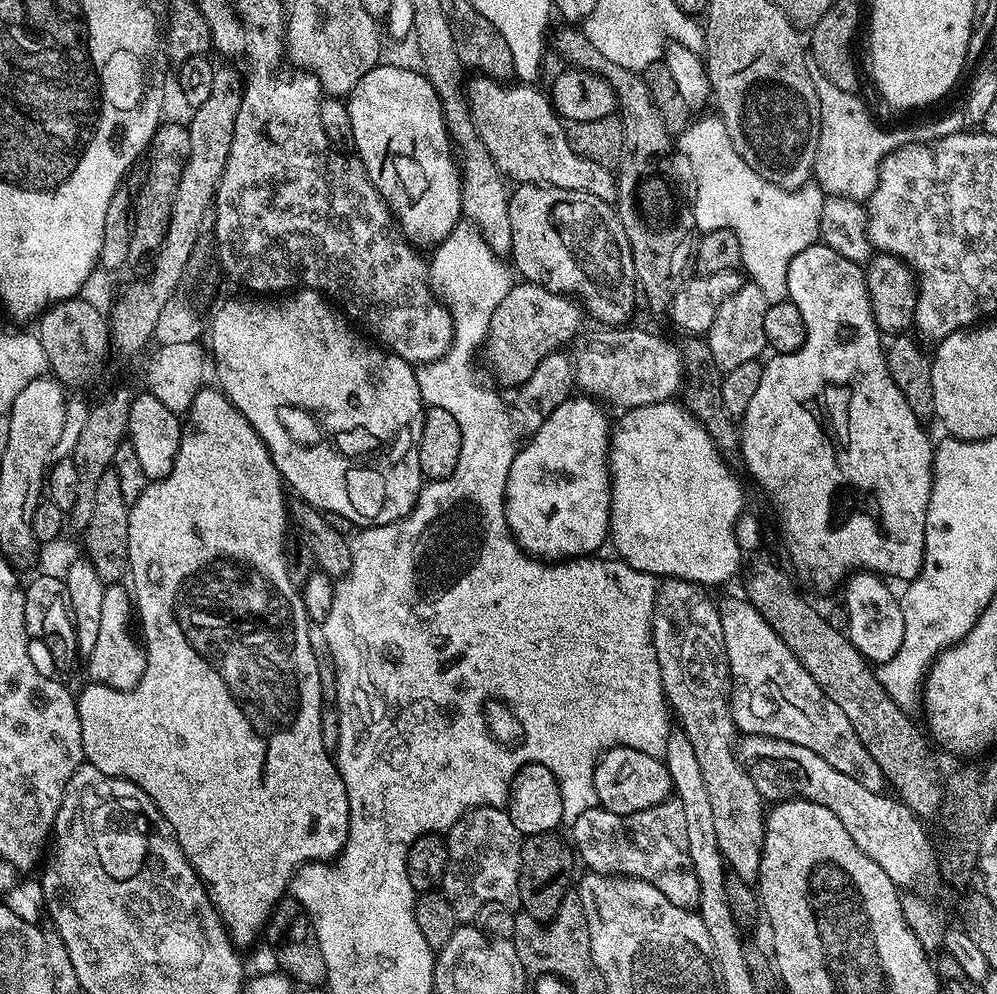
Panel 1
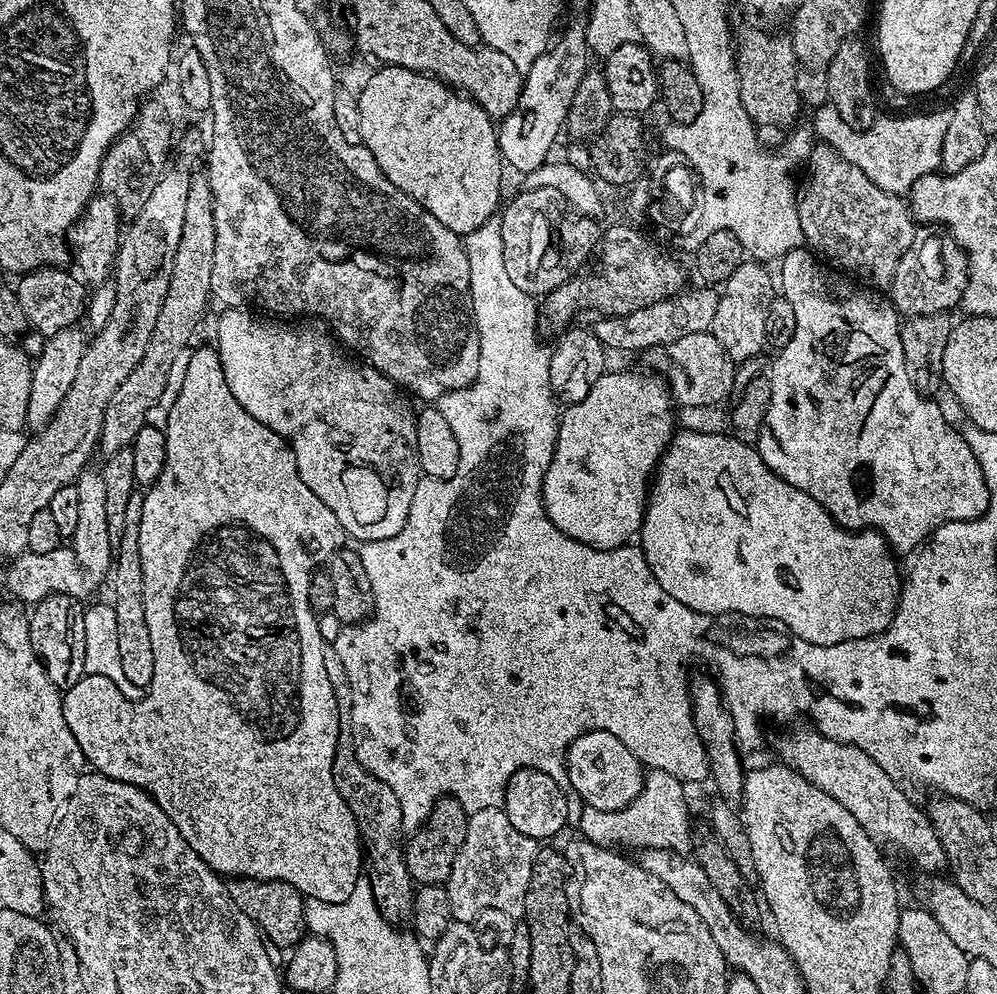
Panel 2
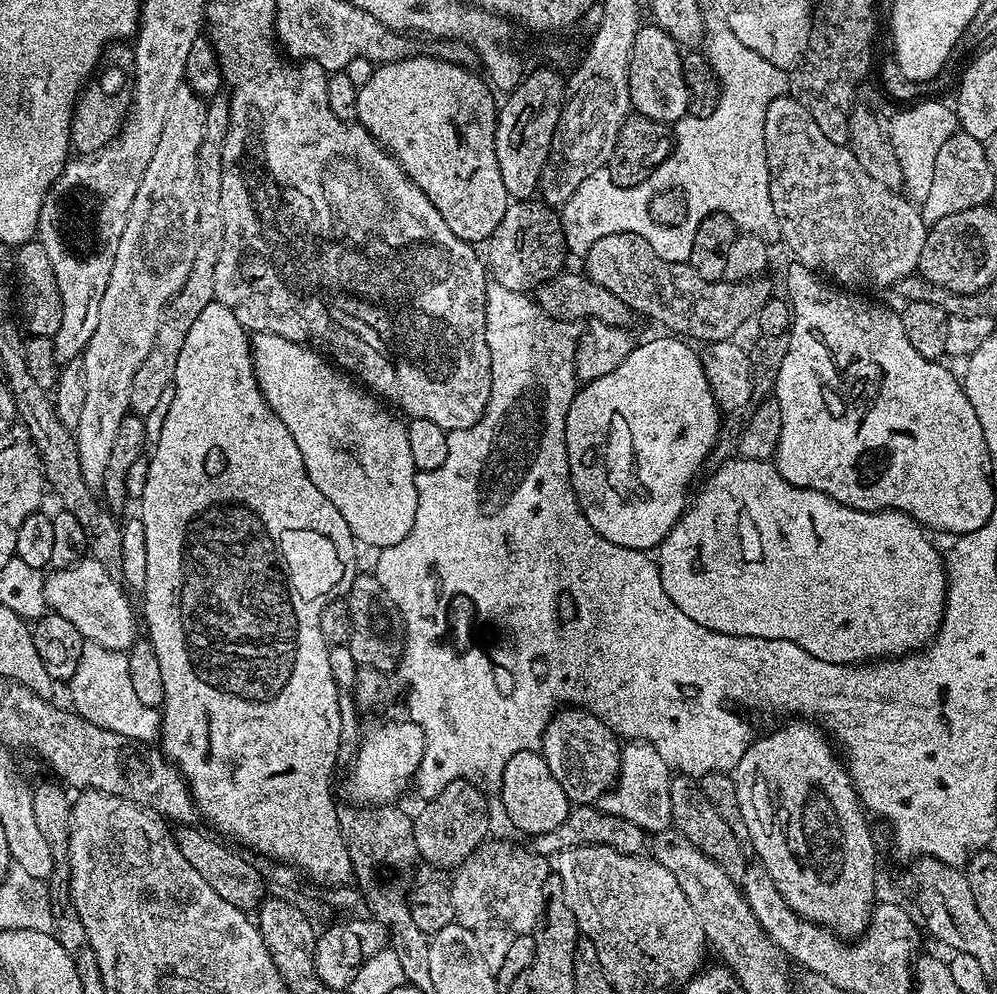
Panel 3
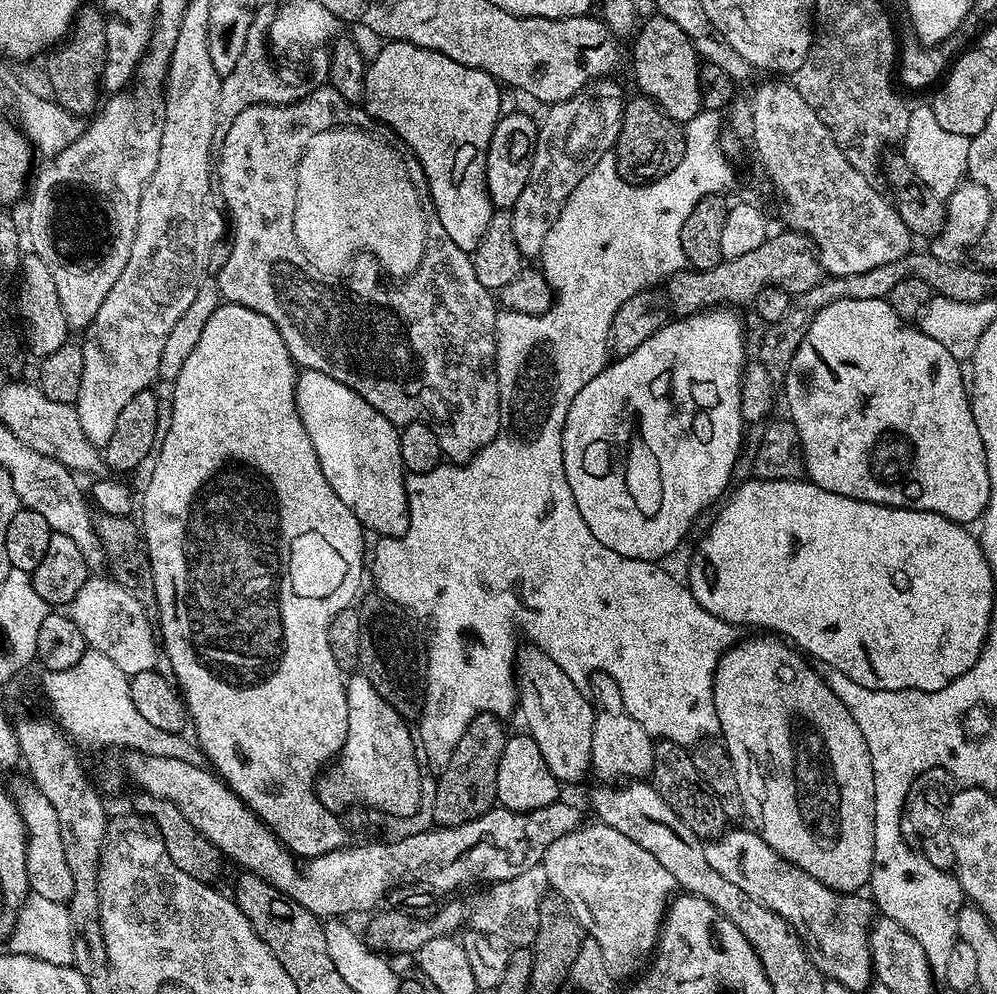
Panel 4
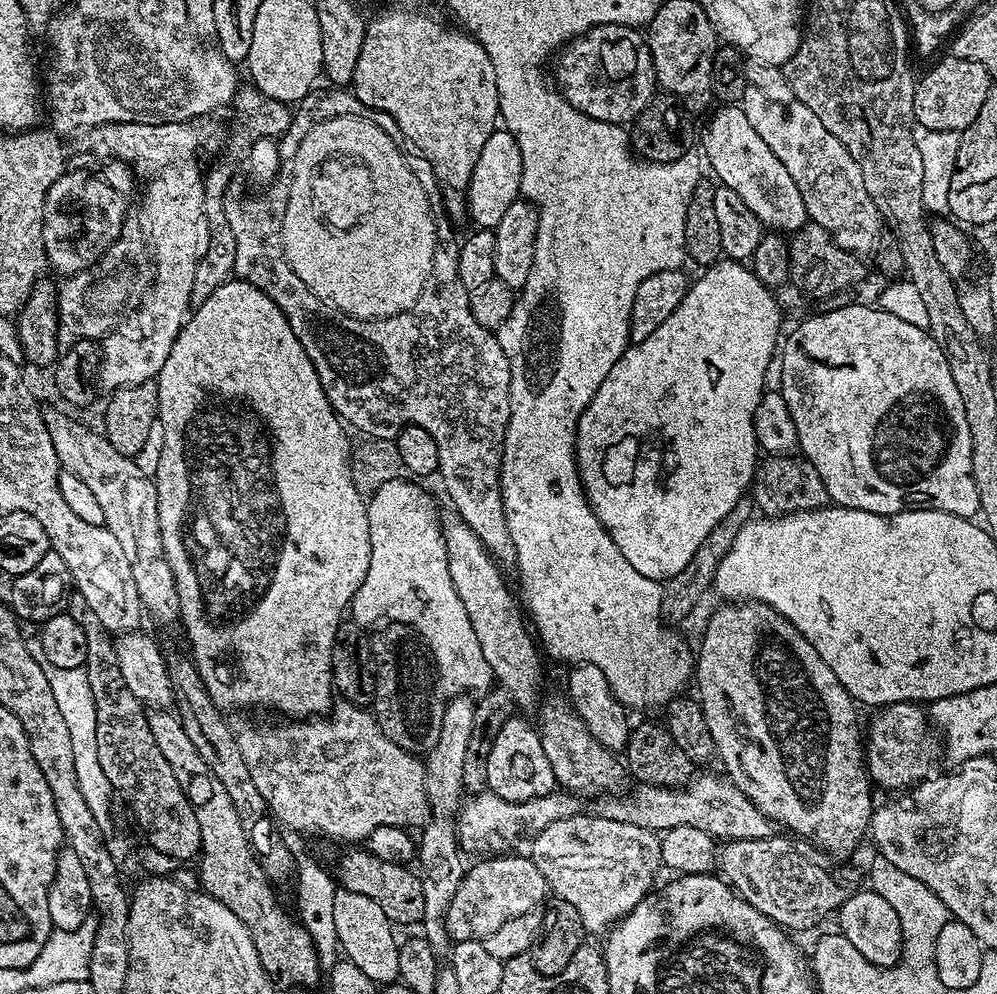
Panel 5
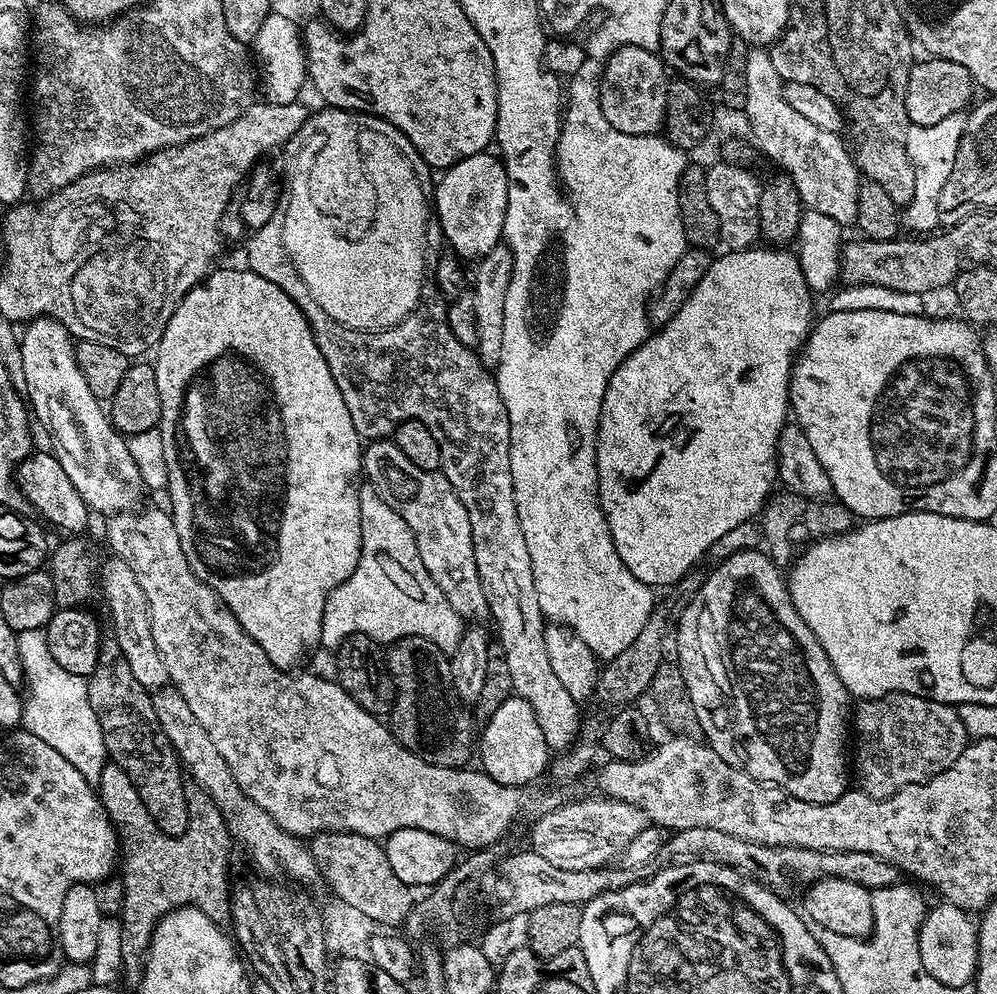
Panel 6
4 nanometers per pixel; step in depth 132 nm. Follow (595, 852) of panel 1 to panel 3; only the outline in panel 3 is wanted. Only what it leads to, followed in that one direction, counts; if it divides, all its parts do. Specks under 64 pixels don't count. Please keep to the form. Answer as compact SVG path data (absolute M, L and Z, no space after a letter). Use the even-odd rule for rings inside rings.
M633 740L625 743L620 750L620 775L608 791L595 797L595 807L606 814L614 814L618 818L626 818L626 822L634 822L645 833L663 833L672 823L670 814L670 786L673 773L667 762L644 740Z

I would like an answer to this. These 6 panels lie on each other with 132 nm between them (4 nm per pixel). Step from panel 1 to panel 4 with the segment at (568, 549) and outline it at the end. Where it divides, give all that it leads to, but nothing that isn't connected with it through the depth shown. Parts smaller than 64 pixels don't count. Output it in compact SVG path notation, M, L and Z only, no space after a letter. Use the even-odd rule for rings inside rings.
M722 306L718 309L696 312L693 316L669 319L668 323L663 324L657 332L650 334L650 338L646 338L646 342L642 342L638 350L605 364L598 375L590 378L590 382L586 382L586 386L582 386L578 394L574 394L574 402L570 402L570 410L566 410L566 422L562 430L566 482L570 482L574 502L578 502L578 514L586 518L586 526L590 526L590 534L594 534L594 538L598 538L602 546L610 546L610 550L626 558L663 561L663 556L670 555L680 543L685 543L691 523L698 518L700 512L711 509L712 503L716 499L719 501L729 491L728 484L733 483L732 471L746 433L740 393L740 383L744 381L746 367L744 328L740 325L740 316L736 312L739 311Z

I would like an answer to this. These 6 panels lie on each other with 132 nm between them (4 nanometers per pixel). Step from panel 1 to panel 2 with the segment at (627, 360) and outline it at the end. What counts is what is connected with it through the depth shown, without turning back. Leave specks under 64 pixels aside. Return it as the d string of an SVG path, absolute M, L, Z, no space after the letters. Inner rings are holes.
M711 330L646 349L642 352L642 358L648 367L645 369L651 370L667 385L668 392L679 407L681 404L684 408L712 408L722 403L728 395L733 395L732 383L736 380L737 365Z

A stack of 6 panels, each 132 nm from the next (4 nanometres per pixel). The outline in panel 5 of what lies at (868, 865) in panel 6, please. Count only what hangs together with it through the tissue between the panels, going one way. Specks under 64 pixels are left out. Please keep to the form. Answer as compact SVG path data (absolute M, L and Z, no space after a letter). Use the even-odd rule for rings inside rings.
M773 834L766 838L750 838L749 840L729 840L719 849L718 872L727 883L754 910L766 914L775 924L789 933L804 932L807 928L815 926L819 920L824 920L836 914L843 903L846 902L861 887L860 876L848 865L833 858L815 844L797 838L791 834ZM492 854L477 859L480 861L465 871L446 917L448 934L453 941L482 942L487 936L494 934L494 930L498 930L502 922L510 922L510 918L539 909L545 903L550 889L546 878L542 878L542 870L538 870L538 866L534 866L527 855L506 855L508 854ZM488 858L489 860L484 860Z

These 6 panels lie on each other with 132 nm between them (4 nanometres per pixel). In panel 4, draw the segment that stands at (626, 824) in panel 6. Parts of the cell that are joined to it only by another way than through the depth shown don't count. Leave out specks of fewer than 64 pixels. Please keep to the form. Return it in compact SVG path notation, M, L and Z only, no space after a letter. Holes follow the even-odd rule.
M591 823L558 838L546 850L542 863L548 886L568 903L581 929L602 946L602 958L613 976L635 977L645 971L656 951L664 913L678 885L670 870L638 842L630 842L626 834L618 834L610 826Z

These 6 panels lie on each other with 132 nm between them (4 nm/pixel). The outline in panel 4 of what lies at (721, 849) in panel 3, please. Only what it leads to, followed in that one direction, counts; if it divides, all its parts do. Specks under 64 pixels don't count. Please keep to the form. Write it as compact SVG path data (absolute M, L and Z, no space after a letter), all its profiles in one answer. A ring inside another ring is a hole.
M660 740L656 744L650 783L656 793L668 803L670 810L674 810L674 814L678 814L678 818L682 818L682 822L690 826L690 830L701 841L707 842L724 835L726 817L720 800L714 798L712 791L705 786L704 779L694 766L691 751L685 745L675 744L672 740Z

